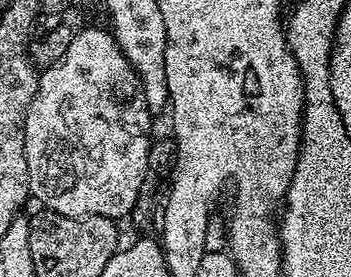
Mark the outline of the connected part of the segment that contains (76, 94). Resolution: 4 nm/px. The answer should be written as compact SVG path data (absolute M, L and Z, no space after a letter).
M86 26L67 46L67 54L57 64L48 65L40 73L37 82L37 93L27 110L25 119L25 153L27 154L27 170L29 171L29 190L32 199L42 200L44 207L51 212L58 212L64 216L102 216L120 221L133 207L138 207L143 196L145 186L145 175L151 166L149 160L149 120L151 113L148 108L147 98L144 96L144 87L133 69L131 62L125 57L124 50L117 44L112 31L101 28Z

